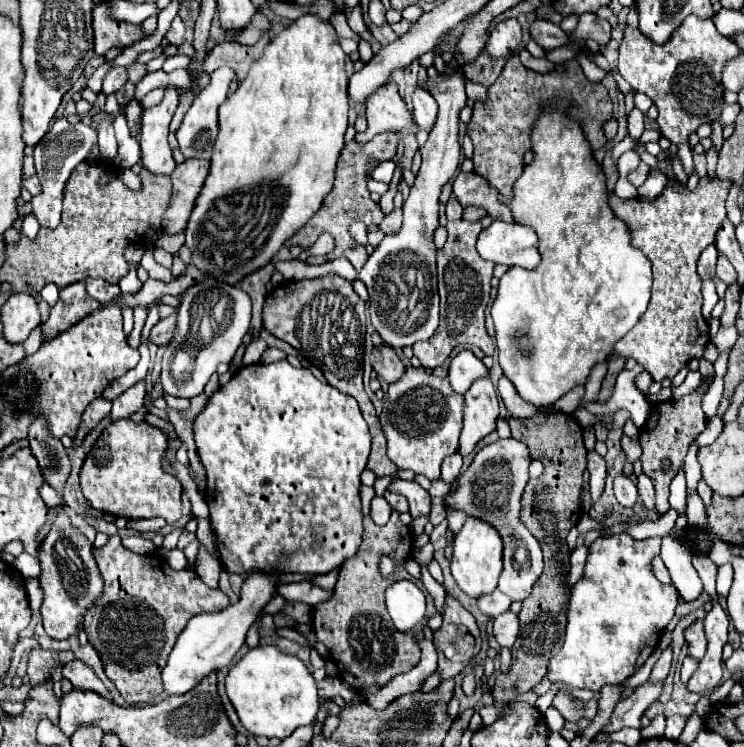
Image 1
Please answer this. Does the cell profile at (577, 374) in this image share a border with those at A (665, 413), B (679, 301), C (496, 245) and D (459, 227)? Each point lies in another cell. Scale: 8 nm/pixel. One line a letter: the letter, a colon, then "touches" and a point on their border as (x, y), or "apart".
A: apart
B: touches (647, 259)
C: touches (538, 246)
D: touches (495, 344)

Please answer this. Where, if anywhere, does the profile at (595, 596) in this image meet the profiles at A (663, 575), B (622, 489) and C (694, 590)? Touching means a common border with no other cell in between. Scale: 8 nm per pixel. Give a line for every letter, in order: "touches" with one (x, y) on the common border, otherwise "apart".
A: touches (655, 575)
B: apart
C: touches (676, 590)

